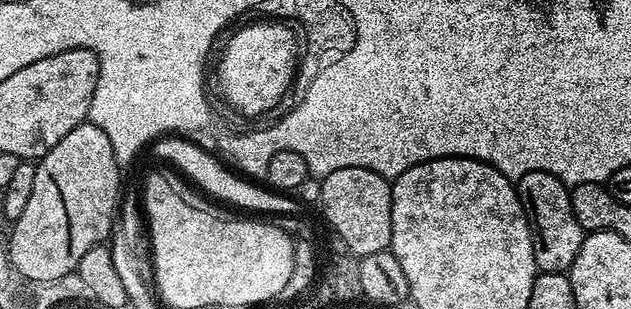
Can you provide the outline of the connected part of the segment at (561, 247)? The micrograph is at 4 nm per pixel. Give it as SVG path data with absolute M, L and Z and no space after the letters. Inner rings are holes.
M530 171L515 182L515 187L528 216L537 270L541 273L567 273L586 236L586 230L578 223L578 219L574 219L569 186L546 171Z

